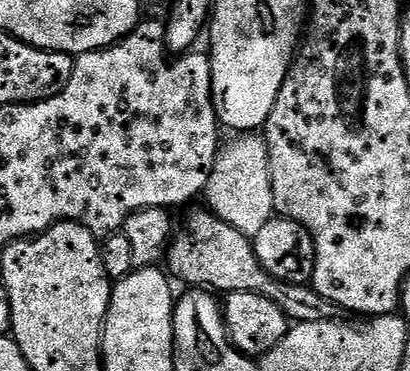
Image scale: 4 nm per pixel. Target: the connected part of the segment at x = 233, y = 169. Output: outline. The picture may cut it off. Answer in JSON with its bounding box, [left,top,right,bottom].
[204,134,274,238]

